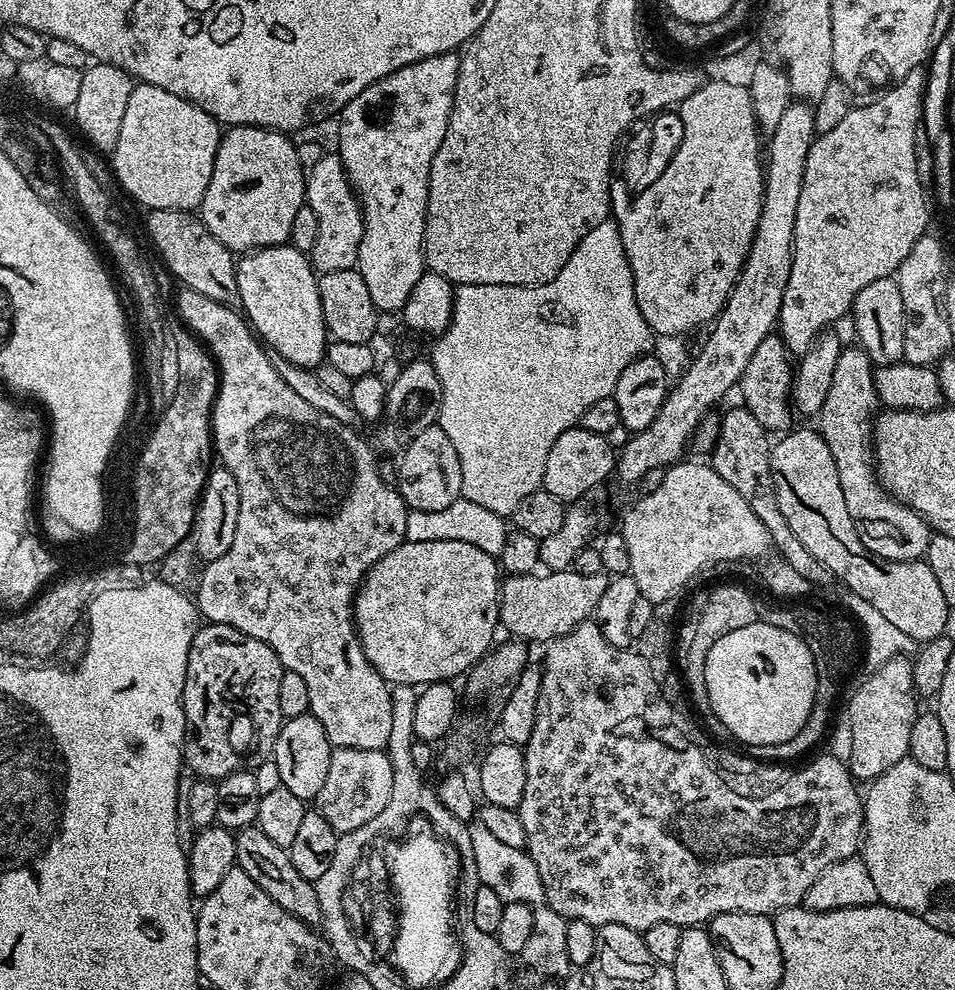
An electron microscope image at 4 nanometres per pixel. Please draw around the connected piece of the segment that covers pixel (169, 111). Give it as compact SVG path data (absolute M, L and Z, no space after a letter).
M137 83L130 94L130 102L126 102L126 118L122 118L122 131L118 133L116 149L110 153L115 183L124 187L138 203L145 204L145 209L191 213L199 209L206 186L210 186L221 135L218 121L198 105L186 98L178 98L178 94L170 94L170 90L162 90L162 86Z

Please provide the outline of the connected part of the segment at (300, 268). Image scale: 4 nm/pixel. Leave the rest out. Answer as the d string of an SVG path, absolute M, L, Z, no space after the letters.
M291 243L279 244L273 248L258 248L254 252L243 253L235 261L236 265L236 282L238 284L238 294L241 296L241 302L239 307L242 309L243 315L246 317L249 324L252 326L252 331L256 333L257 337L271 351L281 355L282 358L286 358L292 364L297 364L299 367L308 369L317 369L321 364L325 363L326 360L326 349L330 343L330 337L328 334L328 327L324 324L324 315L322 314L322 298L318 294L318 286L320 285L318 279L318 273L312 266L312 261L305 253L299 252L297 248L293 248Z

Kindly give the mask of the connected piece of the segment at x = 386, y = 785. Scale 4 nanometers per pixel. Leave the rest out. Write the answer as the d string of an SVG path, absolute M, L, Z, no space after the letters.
M354 747L335 748L330 758L330 771L326 773L326 782L322 785L322 790L315 798L315 807L334 826L334 830L339 834L358 830L362 822L370 822L384 807L390 802L390 794L394 790L394 766L390 766L390 758L387 753L380 749L356 750Z

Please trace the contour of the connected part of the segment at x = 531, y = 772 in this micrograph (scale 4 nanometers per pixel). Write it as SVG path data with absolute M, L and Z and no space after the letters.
M594 622L580 624L570 634L560 636L551 641L544 652L542 663L542 686L538 694L538 714L534 718L534 734L530 734L530 742L523 745L526 762L526 790L522 790L522 802L519 814L522 818L524 843L528 857L538 866L538 878L542 878L542 886L546 890L548 905L565 920L581 920L594 925L617 924L630 926L638 933L658 922L674 922L681 926L704 926L718 914L727 912L749 912L750 914L775 914L784 908L794 908L804 904L804 896L818 882L818 874L834 862L851 860L861 851L864 839L864 801L857 781L849 772L849 765L836 756L820 756L817 760L807 761L803 765L804 776L800 776L800 784L792 784L792 792L776 792L772 796L772 804L768 800L756 800L756 804L748 804L748 800L740 800L740 796L732 796L708 768L711 759L700 760L705 751L701 745L691 744L688 740L680 740L672 728L672 708L664 697L661 681L650 674L646 662L639 651L625 650L608 644Z

